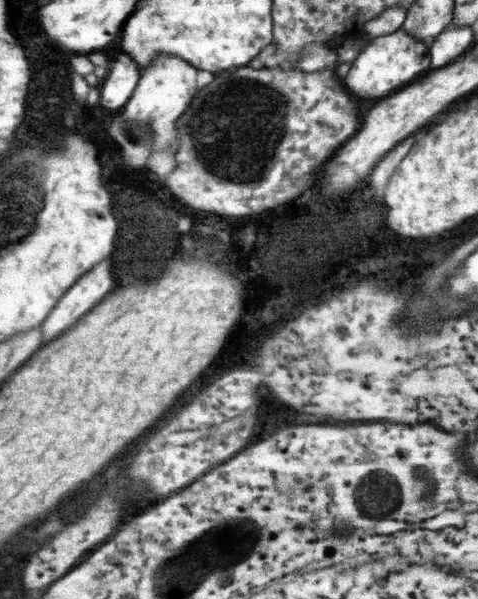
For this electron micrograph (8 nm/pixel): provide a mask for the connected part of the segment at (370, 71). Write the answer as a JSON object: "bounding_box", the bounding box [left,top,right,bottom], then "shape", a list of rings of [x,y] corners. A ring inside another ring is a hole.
{"bounding_box":[344,28,431,101],"shape":[[[399,28],[389,35],[371,38],[364,42],[364,47],[359,51],[357,59],[353,61],[349,72],[344,77],[344,82],[351,91],[355,91],[357,97],[365,101],[373,101],[373,99],[389,97],[397,89],[401,90],[409,83],[415,82],[415,79],[431,69],[430,61],[430,48],[427,47],[427,43],[407,35],[407,31]]]}

